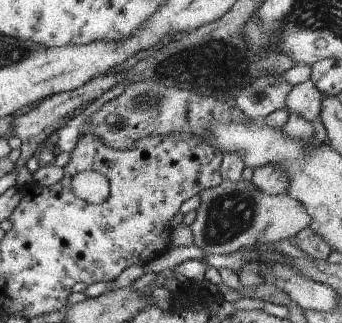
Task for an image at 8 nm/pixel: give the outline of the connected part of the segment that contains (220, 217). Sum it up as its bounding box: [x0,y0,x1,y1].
[189,180,309,255]

